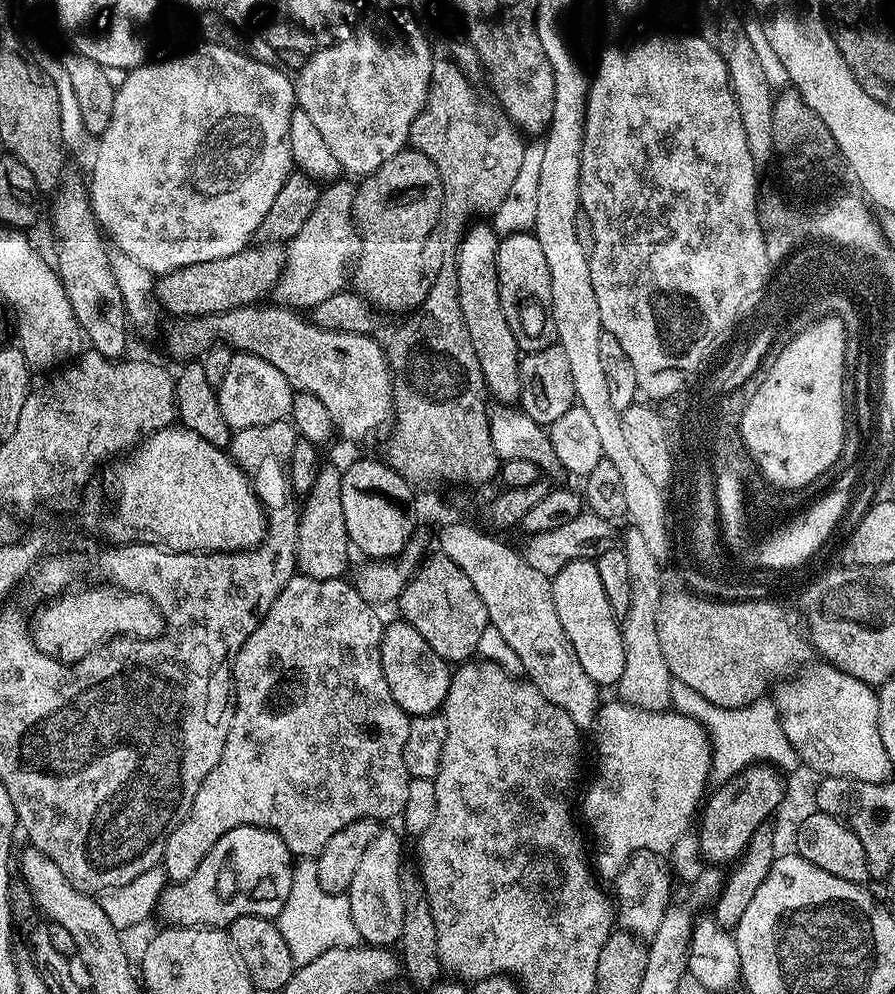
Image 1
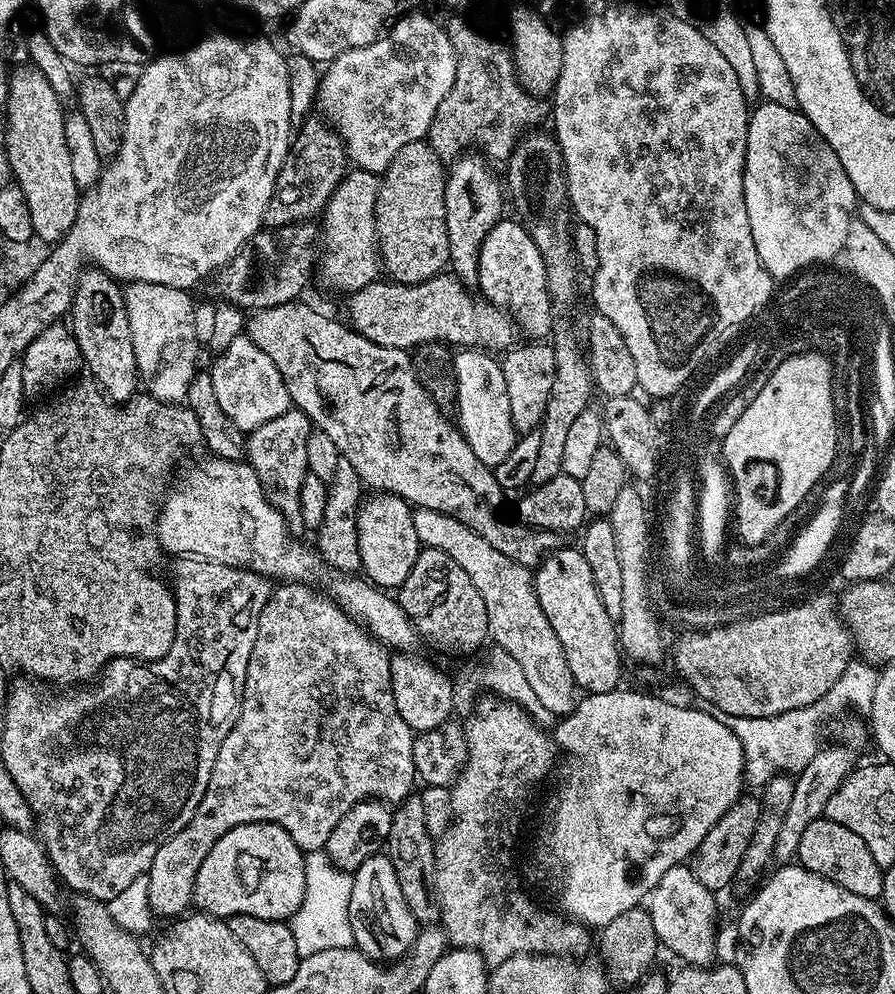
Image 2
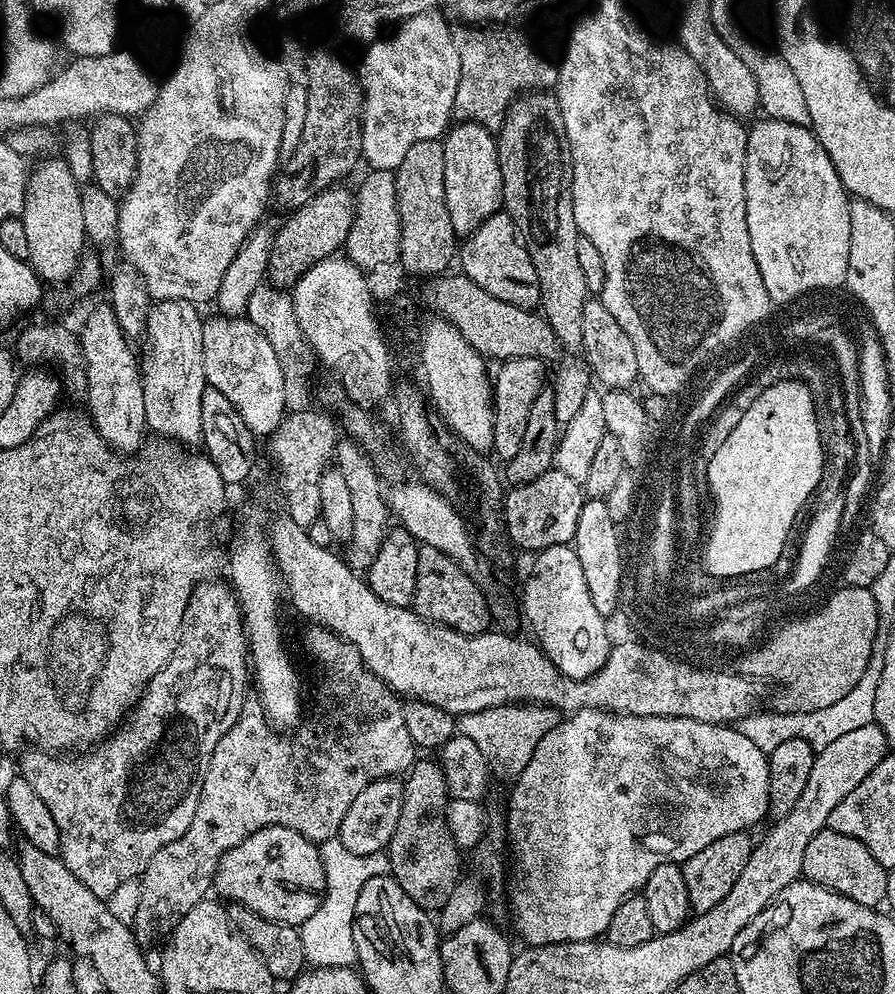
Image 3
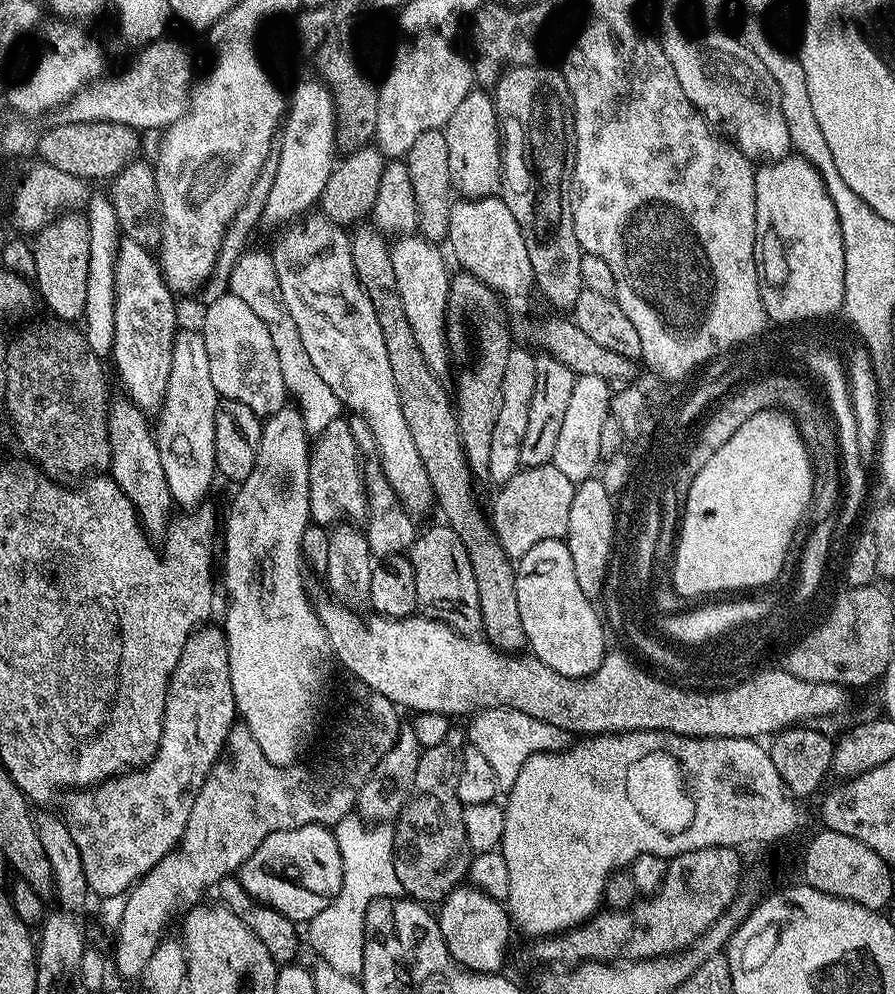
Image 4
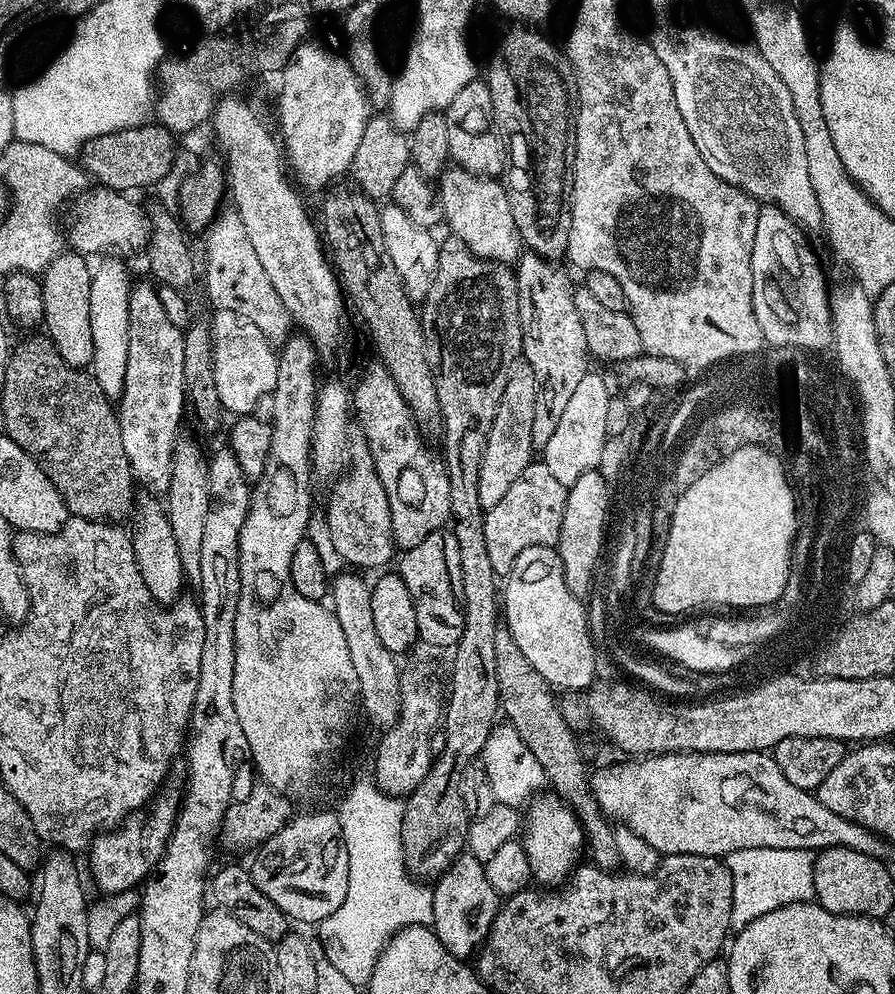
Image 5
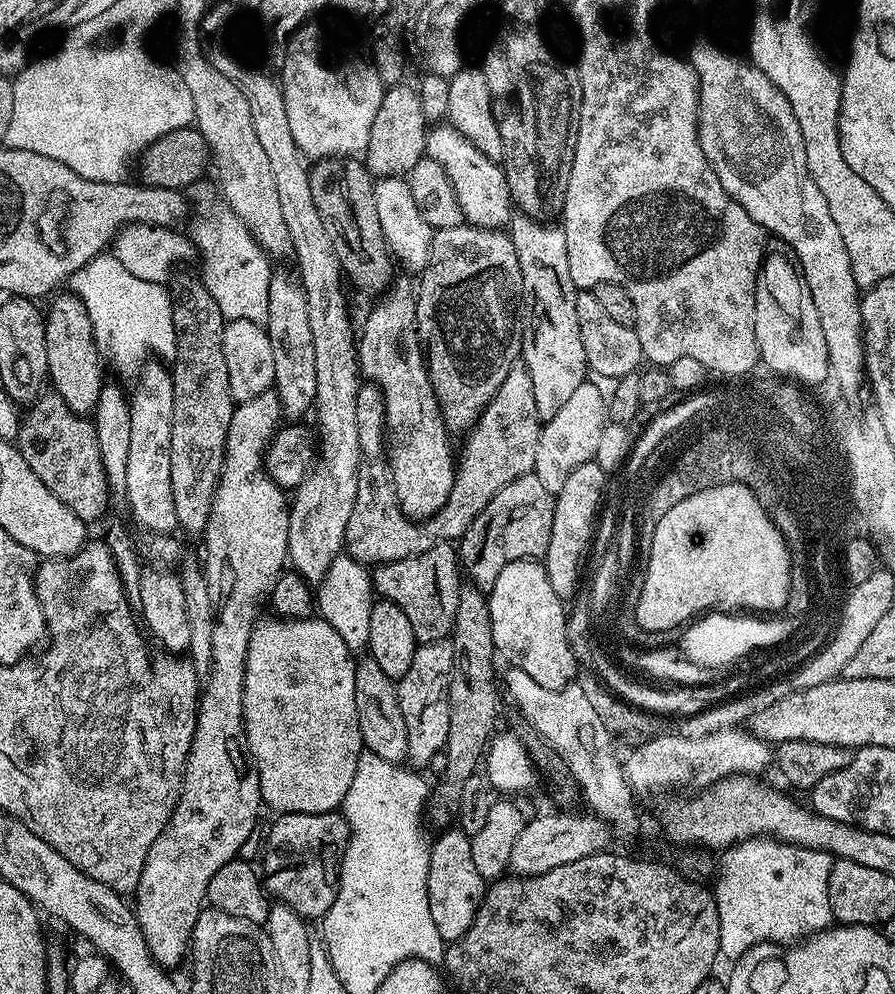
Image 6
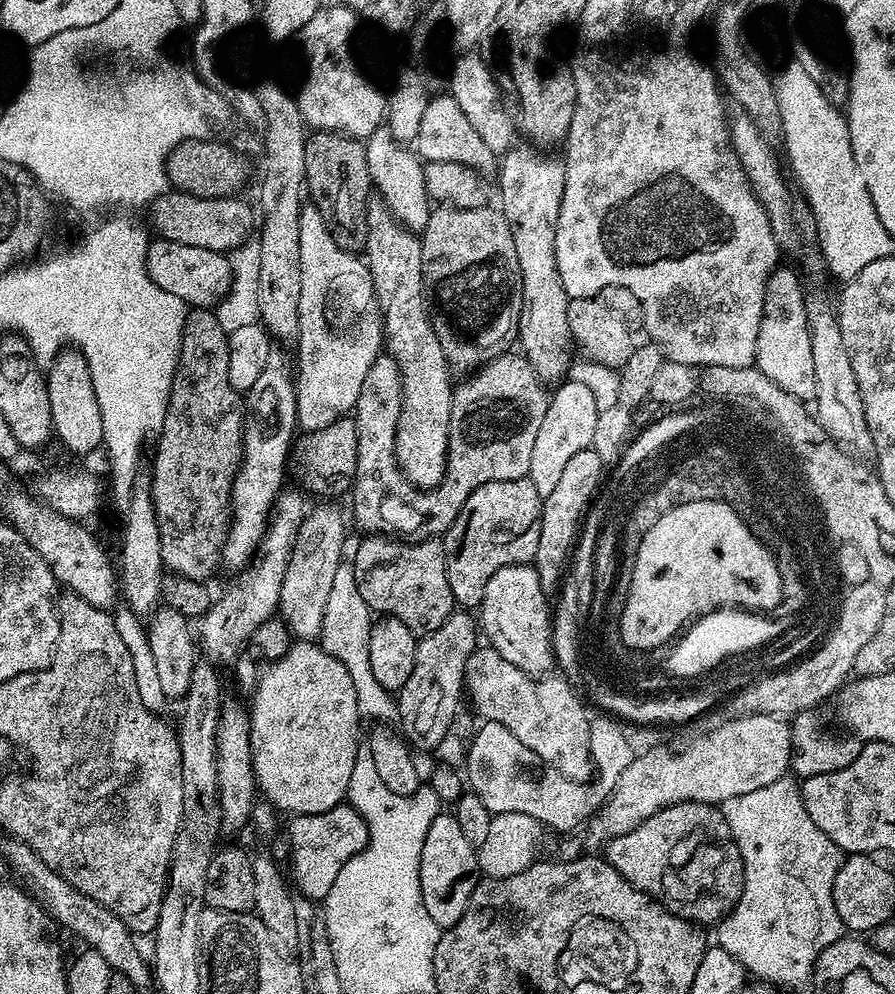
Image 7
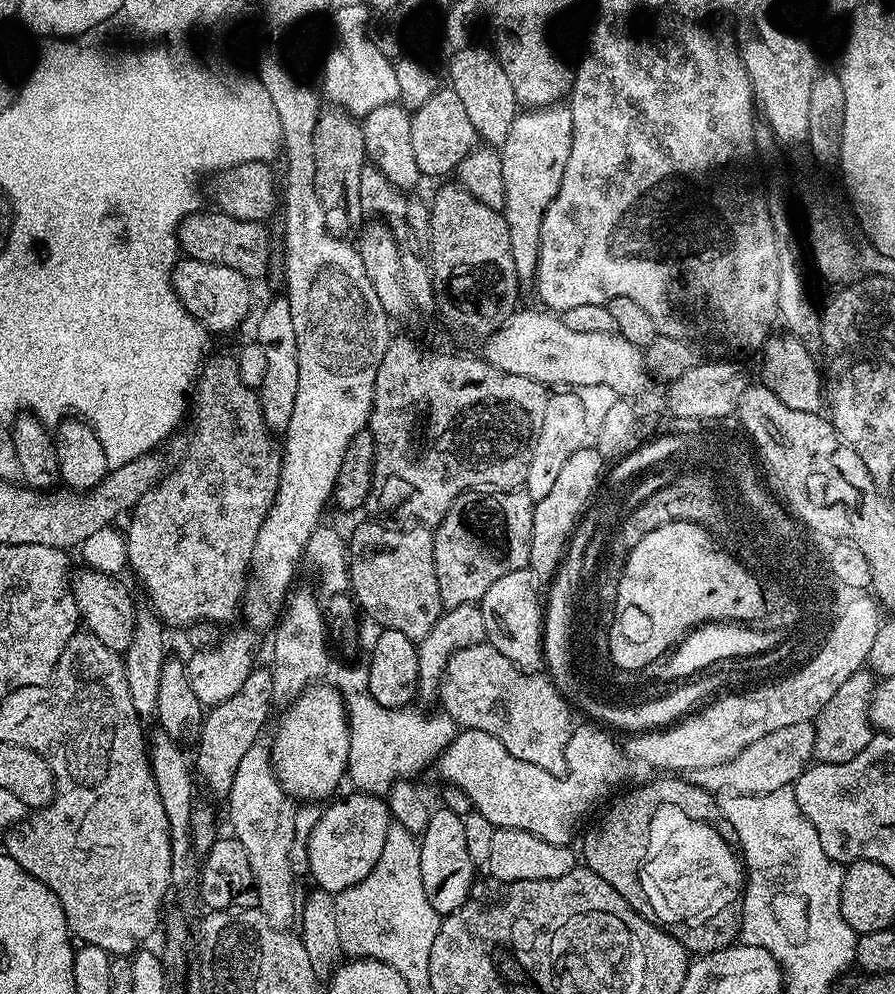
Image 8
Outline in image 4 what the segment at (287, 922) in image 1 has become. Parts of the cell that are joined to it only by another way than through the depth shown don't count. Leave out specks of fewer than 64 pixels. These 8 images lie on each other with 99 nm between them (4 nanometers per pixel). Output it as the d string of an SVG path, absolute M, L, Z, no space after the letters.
M350 814L334 825L338 854L342 854L342 886L338 894L306 924L306 944L321 956L329 968L349 974L364 970L364 919L366 910L381 896L401 895L398 874L394 874L394 828L388 822L369 822Z

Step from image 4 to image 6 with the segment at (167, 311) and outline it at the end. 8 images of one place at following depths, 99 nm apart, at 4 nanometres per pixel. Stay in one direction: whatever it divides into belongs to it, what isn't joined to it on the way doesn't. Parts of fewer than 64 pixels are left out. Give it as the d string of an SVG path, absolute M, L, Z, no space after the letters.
M145 363L135 377L136 389L130 392L126 505L144 532L171 533L177 527L174 494L170 490L170 422L174 418L174 386L171 371L160 364L163 363Z

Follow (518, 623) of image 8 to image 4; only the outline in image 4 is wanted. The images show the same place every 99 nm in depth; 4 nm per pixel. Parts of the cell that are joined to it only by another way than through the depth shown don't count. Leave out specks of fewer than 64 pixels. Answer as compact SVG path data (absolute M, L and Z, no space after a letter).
M564 540L538 542L538 546L526 550L524 557L515 565L515 570L518 614L522 614L522 630L531 655L546 662L550 670L558 670L558 674L588 676L594 670L598 670L606 655L606 647L604 648L606 624L597 605L588 600L578 586L578 577L574 574L574 558L570 558L567 543Z

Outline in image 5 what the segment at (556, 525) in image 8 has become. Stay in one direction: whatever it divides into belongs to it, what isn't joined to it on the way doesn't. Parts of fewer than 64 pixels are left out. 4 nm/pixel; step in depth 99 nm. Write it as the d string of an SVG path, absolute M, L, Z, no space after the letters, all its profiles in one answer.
M597 470L582 474L578 482L567 485L566 514L562 514L562 530L558 545L562 558L562 574L566 578L566 586L570 586L570 594L581 598L589 595L598 564L598 550L606 544L600 537L604 518L603 507L607 503L601 479L602 474Z

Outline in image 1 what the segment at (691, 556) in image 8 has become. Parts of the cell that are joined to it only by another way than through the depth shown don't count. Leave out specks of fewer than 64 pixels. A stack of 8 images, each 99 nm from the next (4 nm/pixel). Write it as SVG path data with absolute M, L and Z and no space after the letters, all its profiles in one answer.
M824 320L824 324L816 324L812 332L800 332L794 342L790 342L787 350L779 350L772 360L772 365L768 368L768 373L764 376L764 381L756 388L756 393L752 392L748 397L744 414L740 418L739 443L745 445L756 456L758 467L764 468L768 480L773 480L775 484L804 484L804 480L812 480L820 468L827 464L832 464L832 459L836 456L836 448L840 448L840 361L841 353L844 352L844 340L840 340L840 324L836 320Z

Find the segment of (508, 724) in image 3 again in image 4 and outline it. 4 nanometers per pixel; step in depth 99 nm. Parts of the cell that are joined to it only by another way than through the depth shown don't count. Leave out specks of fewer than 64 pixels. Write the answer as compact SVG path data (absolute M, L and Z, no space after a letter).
M481 709L472 719L472 726L468 729L471 745L489 760L497 785L504 790L512 787L518 771L534 753L558 752L574 742L573 733L541 720L522 718L520 712L512 709Z

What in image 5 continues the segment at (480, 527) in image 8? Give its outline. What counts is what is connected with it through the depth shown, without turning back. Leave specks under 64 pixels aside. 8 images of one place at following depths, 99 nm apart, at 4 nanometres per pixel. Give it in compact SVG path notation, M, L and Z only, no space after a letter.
M533 462L518 474L518 479L510 485L510 490L506 490L505 496L484 512L486 555L497 577L507 577L522 550L530 550L530 546L550 548L559 545L567 497L566 485L550 474L543 462Z

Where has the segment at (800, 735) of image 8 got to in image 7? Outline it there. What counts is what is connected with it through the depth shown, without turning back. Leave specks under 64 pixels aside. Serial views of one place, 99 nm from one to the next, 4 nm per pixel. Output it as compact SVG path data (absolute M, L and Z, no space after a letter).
M766 712L740 716L736 720L725 719L713 732L698 737L681 752L656 748L653 752L641 751L637 754L624 771L628 796L613 795L587 821L586 829L594 843L603 845L615 836L634 830L646 818L671 804L693 800L699 804L720 806L726 798L738 798L738 794L762 790L762 786L770 786L770 782L785 779L791 762L792 729L787 719Z

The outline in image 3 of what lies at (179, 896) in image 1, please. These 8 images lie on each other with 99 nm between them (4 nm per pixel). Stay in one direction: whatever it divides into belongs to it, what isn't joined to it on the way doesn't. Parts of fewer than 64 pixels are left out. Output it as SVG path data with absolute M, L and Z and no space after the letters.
M263 828L222 854L220 865L216 867L214 888L225 896L225 901L246 906L262 918L279 924L299 926L306 922L306 918L310 918L310 914L314 914L314 910L318 910L320 898L324 895L324 871L319 847L289 828Z

